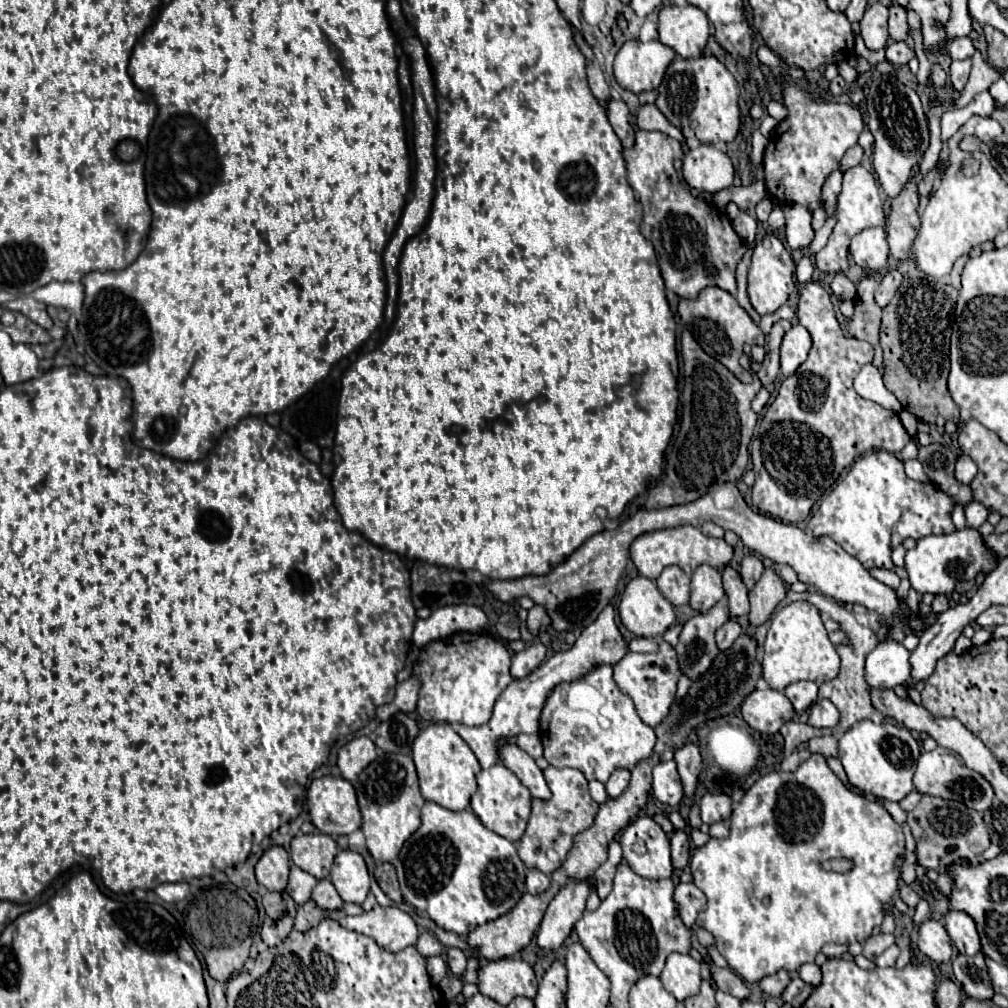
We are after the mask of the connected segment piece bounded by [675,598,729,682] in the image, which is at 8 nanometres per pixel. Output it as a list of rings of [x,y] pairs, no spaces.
[[[723,598],[709,612],[697,614],[683,624],[675,652],[681,674],[685,674],[691,682],[699,680],[699,676],[703,676],[703,672],[711,666],[711,660],[719,654],[715,646],[715,632],[727,622],[727,618],[727,598]]]

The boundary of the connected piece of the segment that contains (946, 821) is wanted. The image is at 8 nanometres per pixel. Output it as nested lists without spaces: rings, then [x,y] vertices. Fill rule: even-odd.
[[[923,796],[921,802],[915,806],[913,812],[907,814],[907,824],[911,828],[911,834],[915,838],[915,856],[917,862],[925,868],[925,870],[941,870],[945,866],[949,866],[953,860],[957,858],[975,858],[979,854],[983,854],[989,848],[989,830],[981,818],[979,812],[967,808],[965,804],[959,804],[955,800],[943,800],[939,796]]]

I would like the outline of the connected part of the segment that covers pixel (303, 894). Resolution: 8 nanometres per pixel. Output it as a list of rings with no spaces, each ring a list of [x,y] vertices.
[[[295,864],[291,866],[291,874],[289,874],[289,884],[287,884],[287,894],[295,900],[295,904],[305,904],[311,898],[311,890],[317,884],[317,878],[303,872],[301,868],[297,868]]]

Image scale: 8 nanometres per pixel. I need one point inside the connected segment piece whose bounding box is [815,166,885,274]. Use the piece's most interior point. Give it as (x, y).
(861, 205)

